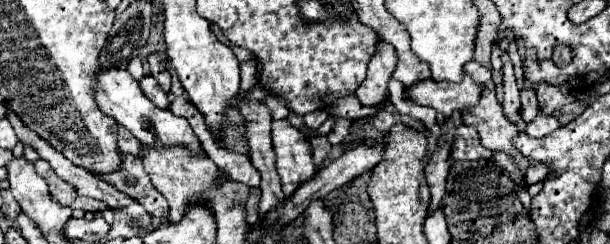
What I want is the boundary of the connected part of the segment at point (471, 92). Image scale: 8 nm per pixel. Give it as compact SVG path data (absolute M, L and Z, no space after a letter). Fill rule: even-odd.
M466 74L460 84L434 82L434 80L424 80L424 82L412 84L410 90L406 90L406 96L410 100L414 100L416 104L430 106L448 118L454 110L464 110L464 108L476 106L482 90L484 88L480 84L474 84L474 80Z

